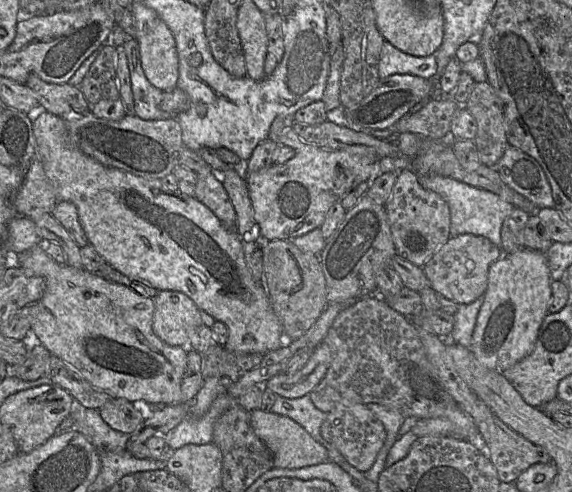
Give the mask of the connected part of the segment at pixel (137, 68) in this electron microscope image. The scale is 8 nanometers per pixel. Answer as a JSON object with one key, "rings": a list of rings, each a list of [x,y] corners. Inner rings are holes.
{"rings":[[[128,37],[123,45],[130,71],[134,99],[133,114],[142,120],[166,120],[173,118],[170,113],[160,109],[163,91],[154,87],[145,76],[137,40]]]}

